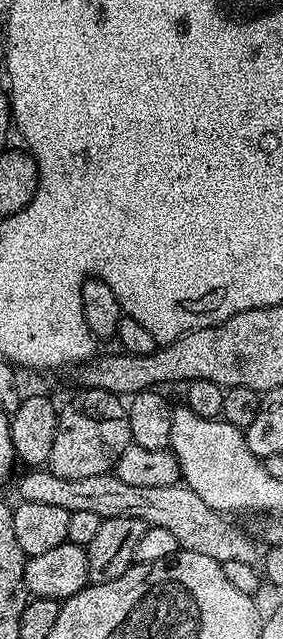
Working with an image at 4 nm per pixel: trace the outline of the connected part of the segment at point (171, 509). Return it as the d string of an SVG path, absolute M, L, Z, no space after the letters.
M28 470L16 484L16 492L23 502L42 502L49 506L62 506L73 513L91 510L102 517L138 517L145 525L161 526L178 539L181 551L205 555L215 561L246 562L256 564L260 558L253 540L232 524L225 515L206 506L198 494L185 484L170 486L127 486L114 474L94 478L58 478L47 470Z

